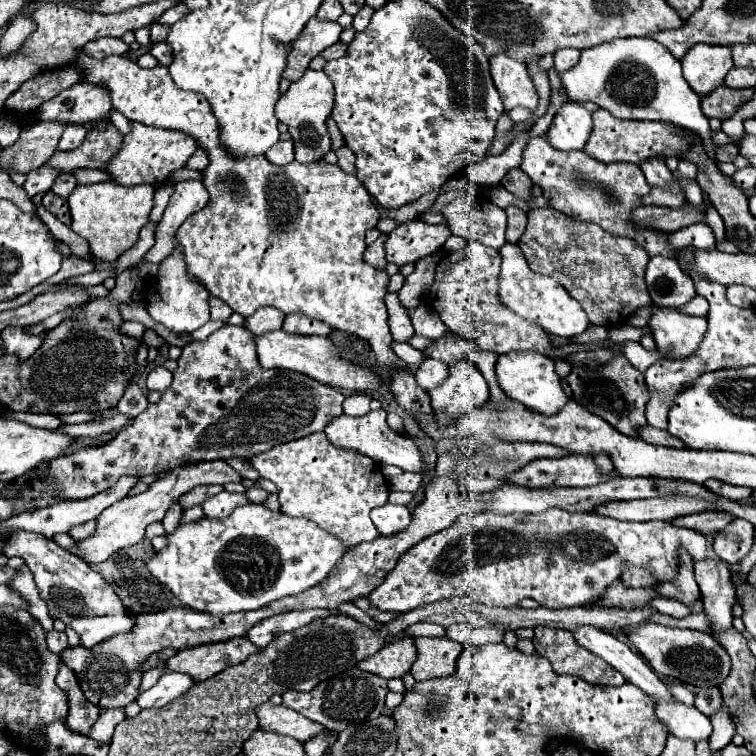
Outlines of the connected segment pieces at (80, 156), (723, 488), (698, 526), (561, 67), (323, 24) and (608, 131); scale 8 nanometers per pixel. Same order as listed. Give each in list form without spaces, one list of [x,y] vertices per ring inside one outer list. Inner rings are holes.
[[[110,124],[106,130],[88,130],[84,144],[78,150],[56,152],[48,166],[54,166],[62,172],[74,172],[78,168],[104,168],[108,158],[120,150],[122,134]]]
[[[708,480],[704,482],[704,486],[718,494],[718,496],[724,496],[728,500],[742,500],[742,498],[748,498],[750,496],[750,488],[744,488],[744,486],[732,486],[732,484],[726,484],[726,482],[720,482],[720,480]]]
[[[704,512],[704,514],[686,514],[684,518],[674,518],[672,524],[680,526],[680,528],[688,528],[688,530],[696,530],[696,532],[704,532],[708,534],[716,534],[720,530],[724,530],[724,526],[728,526],[732,522],[732,516],[726,512]]]
[[[562,48],[562,50],[558,50],[554,54],[554,70],[558,74],[562,74],[564,70],[576,66],[578,58],[580,58],[580,50],[576,50],[576,48]]]
[[[312,18],[302,30],[302,34],[298,36],[298,40],[292,44],[292,52],[288,56],[284,78],[288,78],[290,82],[298,80],[300,74],[306,72],[314,56],[318,56],[324,48],[340,40],[340,32],[342,32],[342,26],[338,22],[326,22],[326,20]]]
[[[596,110],[592,114],[594,126],[592,126],[592,136],[588,138],[588,146],[584,146],[584,152],[588,152],[592,158],[600,162],[632,162],[632,164],[642,164],[648,158],[668,158],[684,154],[692,142],[688,138],[698,138],[696,132],[684,130],[674,126],[672,122],[632,122],[632,120],[618,120],[606,110]]]

